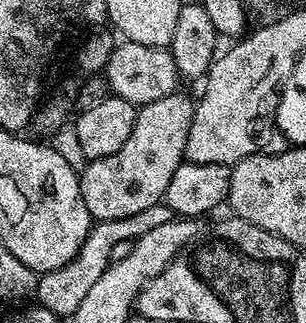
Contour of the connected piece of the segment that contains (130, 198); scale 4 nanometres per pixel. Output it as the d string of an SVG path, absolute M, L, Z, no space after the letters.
M182 91L141 106L136 115L136 127L132 127L132 135L128 135L124 147L120 147L116 155L96 159L85 166L86 170L81 170L78 182L84 207L88 207L95 222L136 215L136 211L144 211L144 207L157 205L165 198L176 167L184 163L194 106L195 102L189 101Z

